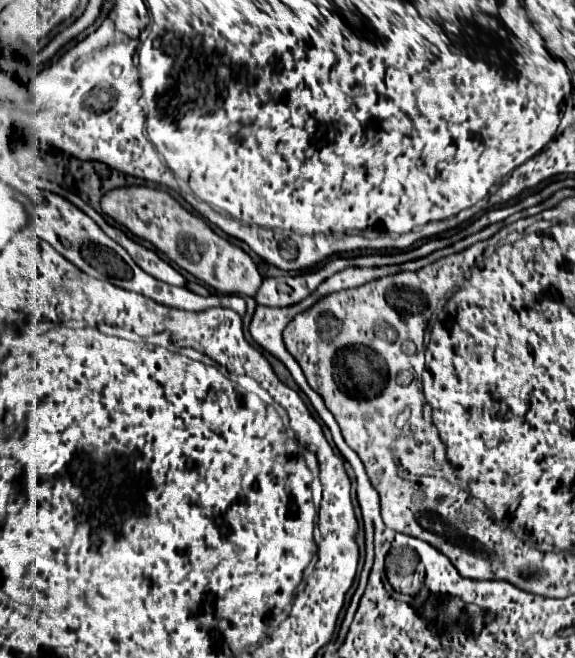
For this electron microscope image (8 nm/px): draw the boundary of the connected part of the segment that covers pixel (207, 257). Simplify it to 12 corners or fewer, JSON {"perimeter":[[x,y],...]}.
{"perimeter":[[108,191],[102,211],[218,293],[256,295],[254,259],[168,191]]}

